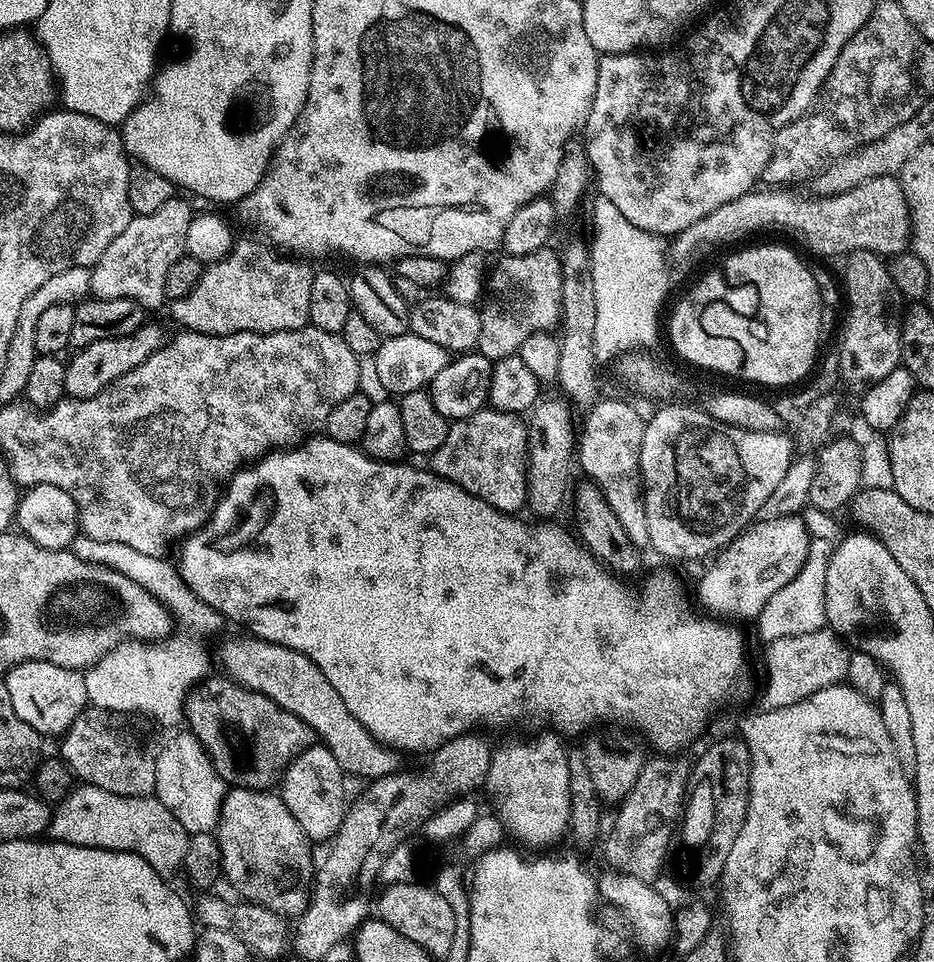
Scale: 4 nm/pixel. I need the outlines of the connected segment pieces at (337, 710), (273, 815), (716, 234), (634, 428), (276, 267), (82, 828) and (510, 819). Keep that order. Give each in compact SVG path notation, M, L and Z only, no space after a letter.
M251 634L243 635L220 644L220 664L224 667L222 672L227 679L270 698L282 706L282 710L302 718L302 722L312 728L324 747L330 750L330 754L338 758L338 766L349 777L365 776L365 781L371 782L401 771L401 753L395 748L389 748L381 740L374 739L370 730L366 730L366 726L362 726L362 722L358 722L358 718L346 710L346 702L342 702L338 690L330 686L326 674L322 674L311 658L281 644L259 640Z
M235 786L227 789L214 835L222 850L223 879L229 880L244 895L241 897L245 901L254 904L268 904L268 892L272 896L283 894L280 879L288 880L292 876L292 864L284 860L284 851L291 844L306 840L302 826L294 822L294 814L286 810L275 791Z
M896 176L870 178L858 186L845 192L832 195L814 194L814 196L799 196L792 190L753 190L742 194L742 198L734 198L734 202L726 202L726 206L718 206L706 218L698 218L694 226L686 226L677 236L670 240L670 260L673 265L688 264L699 252L708 252L715 244L724 244L727 240L740 240L751 232L764 232L767 228L785 228L788 232L796 232L800 244L809 248L816 256L837 256L843 258L850 252L870 250L885 258L900 255L909 247L912 235L912 219L908 213L908 203L904 191Z
M600 398L592 407L587 409L588 417L584 420L578 432L578 468L585 472L587 479L602 490L610 510L622 524L622 530L637 546L648 544L648 531L646 530L646 506L644 505L644 485L640 478L640 451L644 437L645 417L636 409L635 403L627 404L624 400L605 400Z
M237 239L226 258L205 267L190 294L171 301L172 316L181 329L225 336L239 332L274 334L309 327L313 265L308 265L311 263L307 259L281 254L273 245L256 239Z
M86 783L73 787L67 798L55 805L46 833L47 839L60 840L64 844L105 848L107 852L139 852L146 862L150 862L150 866L154 866L158 875L165 878L172 878L176 871L179 873L183 869L189 835L182 822L178 822L178 818L174 818L174 814L170 814L170 810L166 810L164 803L156 799L155 795L141 796L136 803L131 796L110 794L98 786Z
M549 732L532 740L516 740L493 751L485 789L496 800L495 815L509 839L514 838L534 850L542 850L565 837L570 824L570 774L568 750L557 733Z

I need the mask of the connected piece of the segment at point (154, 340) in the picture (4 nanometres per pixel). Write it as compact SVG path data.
M152 322L144 323L141 328L134 330L129 336L115 336L114 338L102 338L98 342L90 342L90 346L79 349L72 361L65 363L64 391L71 399L85 400L94 394L101 392L103 388L113 384L122 374L126 374L150 354L163 348L166 343L166 335L158 325Z

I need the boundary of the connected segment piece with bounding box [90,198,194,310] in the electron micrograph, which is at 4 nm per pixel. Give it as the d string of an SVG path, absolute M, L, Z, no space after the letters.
M181 198L166 202L154 214L133 215L130 226L106 246L95 264L91 265L90 292L98 298L130 298L145 310L152 310L165 303L164 287L170 266L185 255L186 229L190 227L194 209Z

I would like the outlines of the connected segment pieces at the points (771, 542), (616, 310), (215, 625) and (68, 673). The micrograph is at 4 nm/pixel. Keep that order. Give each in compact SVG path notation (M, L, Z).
M799 515L769 520L757 519L749 524L739 536L734 537L729 544L724 545L711 557L712 565L705 570L704 577L700 580L700 600L705 608L703 611L728 622L755 621L762 608L766 606L766 602L770 602L770 597L778 590L782 590L782 586L786 586L786 582L790 582L790 578L798 574L798 570L802 570L802 562L806 562L808 553L808 542L808 531Z
M596 198L592 204L592 281L597 303L597 322L593 342L596 344L596 355L601 361L615 361L621 354L629 350L648 350L662 332L662 316L660 307L668 296L668 270L670 262L666 257L666 244L661 237L652 232L634 226L634 222L626 222L622 214L618 214L618 206L603 198Z
M80 534L72 541L71 551L75 552L78 558L82 558L91 564L101 564L107 568L118 570L126 574L138 586L142 586L156 600L161 600L167 606L169 612L177 621L180 620L188 628L196 632L216 632L222 625L222 617L219 612L214 611L206 602L195 596L186 586L186 582L180 576L180 569L171 559L142 554L131 546L122 546L122 542L98 542L90 540L87 536Z
M27 660L14 666L3 677L2 682L6 690L10 690L10 706L14 706L14 714L26 722L41 737L63 737L68 727L89 707L86 694L84 672L66 666L54 666L54 662L47 660Z

